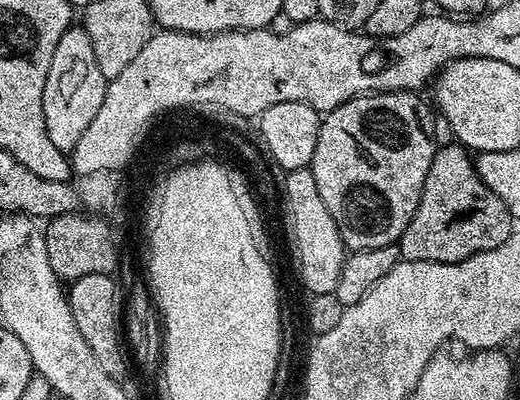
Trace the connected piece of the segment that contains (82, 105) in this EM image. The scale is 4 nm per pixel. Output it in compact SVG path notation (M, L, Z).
M69 30L63 35L61 42L57 42L57 50L53 50L53 62L49 62L43 95L45 130L49 134L49 142L53 142L57 150L68 154L77 146L81 134L85 134L89 122L97 118L97 110L101 110L108 82L108 77L103 76L97 66L86 31L75 31Z

